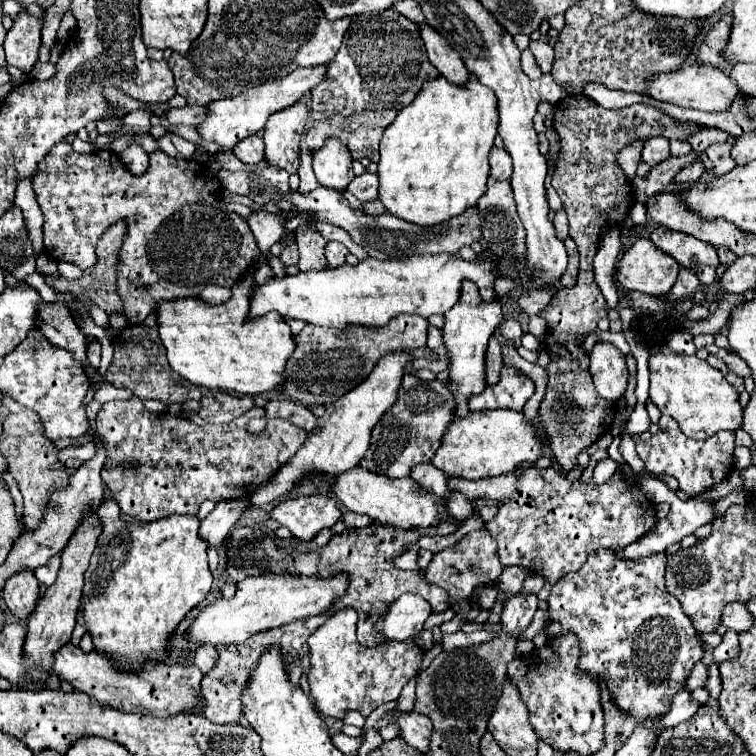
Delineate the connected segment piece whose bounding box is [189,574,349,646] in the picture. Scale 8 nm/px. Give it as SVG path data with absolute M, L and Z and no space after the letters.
M265 574L249 576L237 584L235 598L219 598L211 606L203 608L189 628L191 642L205 644L227 644L245 642L257 632L289 624L293 620L303 620L309 616L319 616L333 606L335 600L343 598L349 588L349 576L337 574L333 578L317 576L293 576L293 574Z

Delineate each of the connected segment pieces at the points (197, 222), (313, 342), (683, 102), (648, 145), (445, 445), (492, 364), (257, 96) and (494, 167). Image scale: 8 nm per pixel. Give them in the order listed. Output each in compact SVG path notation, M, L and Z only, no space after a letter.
M59 142L37 164L37 172L33 176L33 192L45 216L45 252L55 260L67 260L83 270L93 266L97 238L101 238L117 218L127 220L127 234L119 248L117 264L117 292L123 300L127 324L141 324L155 310L155 304L163 300L197 298L197 294L209 284L231 288L259 256L257 242L247 228L247 222L239 214L221 206L221 184L213 172L199 162L171 158L165 152L151 152L149 158L149 170L135 176L125 170L121 158L111 150L79 154L67 142Z
M397 316L389 326L381 328L363 328L363 326L351 326L349 330L335 330L335 328L321 328L321 326L305 326L301 334L295 336L297 350L293 352L293 358L289 358L289 366L285 368L287 382L281 386L283 394L289 396L295 402L301 404L329 404L355 386L359 386L375 368L375 364L389 352L401 352L401 350L415 350L423 348L427 344L427 320L421 316Z
M689 66L683 70L675 70L673 74L661 74L661 78L657 78L653 86L649 86L649 96L659 102L669 102L681 108L697 108L705 112L729 110L731 102L737 98L739 92L741 90L727 76L727 72L715 66Z
M661 136L649 138L641 150L641 160L649 166L655 166L655 162L663 162L665 158L669 158L669 140Z
M485 410L485 412L471 412L469 418L455 420L447 428L441 446L431 462L433 466L445 470L447 476L481 480L511 472L521 462L535 464L541 456L543 456L543 442L539 438L539 432L535 424L525 418L523 412Z
M491 338L491 348L487 350L487 358L485 358L485 372L487 372L487 384L497 384L499 382L499 374L503 368L503 358L501 358L501 348L497 338Z
M325 64L311 66L311 68L297 68L291 74L287 74L285 78L265 82L261 86L253 86L253 88L237 94L235 98L211 102L209 104L209 118L199 126L199 134L205 140L217 142L217 144L221 144L221 146L225 146L229 150L239 140L243 140L243 138L247 138L251 134L259 134L271 114L297 104L307 92L311 92L325 78L325 74L327 74Z
M493 148L489 154L489 166L491 166L491 176L493 178L511 178L513 166L511 166L511 158L509 152L503 148Z

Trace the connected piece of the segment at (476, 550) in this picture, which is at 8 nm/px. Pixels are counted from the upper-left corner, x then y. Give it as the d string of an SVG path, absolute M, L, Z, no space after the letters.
M481 528L477 532L467 534L455 546L449 546L443 552L435 554L433 562L429 564L429 570L425 570L425 578L431 584L445 588L451 600L463 600L463 598L469 600L477 586L495 582L499 578L501 570L503 570L503 566L497 558L497 542L493 542L493 536L485 528Z

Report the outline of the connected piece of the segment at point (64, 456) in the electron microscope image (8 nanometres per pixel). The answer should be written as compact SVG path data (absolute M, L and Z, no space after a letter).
M89 442L80 447L69 446L61 449L58 454L58 460L65 463L68 459L79 459L81 461L89 460L96 454L94 442Z

